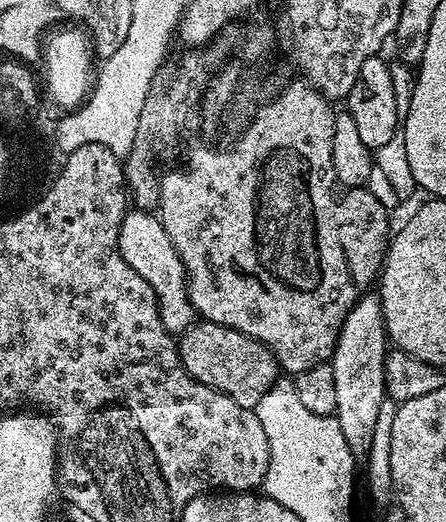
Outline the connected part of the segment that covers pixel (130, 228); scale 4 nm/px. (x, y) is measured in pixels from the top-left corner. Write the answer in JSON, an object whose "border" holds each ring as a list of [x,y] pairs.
{"border":[[[130,208],[119,231],[119,247],[127,263],[131,263],[131,267],[135,267],[135,271],[139,271],[139,275],[143,275],[147,283],[151,283],[151,291],[155,291],[163,327],[174,335],[186,333],[195,323],[193,304],[189,298],[189,283],[185,279],[185,268],[179,251],[175,251],[171,235],[163,231],[160,216],[153,211]]]}

